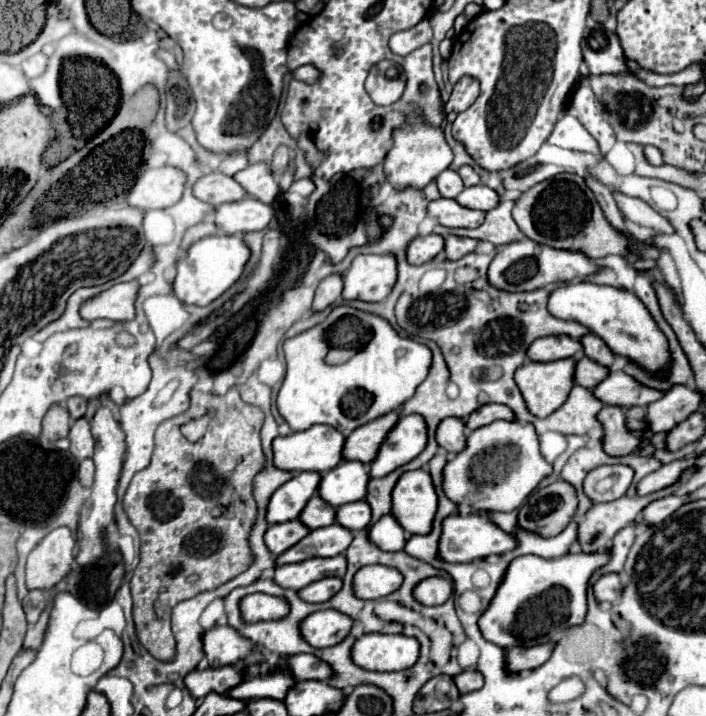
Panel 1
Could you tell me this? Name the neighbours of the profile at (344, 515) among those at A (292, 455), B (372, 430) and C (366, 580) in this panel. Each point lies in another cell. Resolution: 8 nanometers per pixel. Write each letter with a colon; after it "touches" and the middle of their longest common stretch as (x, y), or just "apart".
A: apart
B: apart
C: apart

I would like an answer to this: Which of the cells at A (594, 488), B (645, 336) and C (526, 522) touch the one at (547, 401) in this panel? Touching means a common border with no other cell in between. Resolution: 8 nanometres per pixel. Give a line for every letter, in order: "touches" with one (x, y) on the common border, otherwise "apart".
A: apart
B: apart
C: apart

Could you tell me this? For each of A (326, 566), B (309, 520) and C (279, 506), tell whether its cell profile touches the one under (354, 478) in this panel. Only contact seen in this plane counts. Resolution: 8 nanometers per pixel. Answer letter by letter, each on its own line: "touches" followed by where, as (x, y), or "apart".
A: apart
B: touches (325, 501)
C: touches (318, 483)

